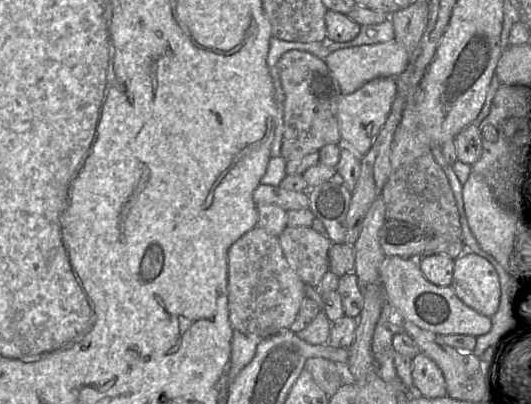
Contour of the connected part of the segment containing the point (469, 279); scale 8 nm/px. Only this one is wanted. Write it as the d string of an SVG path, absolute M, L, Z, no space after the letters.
M467 250L454 259L451 287L469 307L491 317L501 299L501 281L494 265L481 254Z

